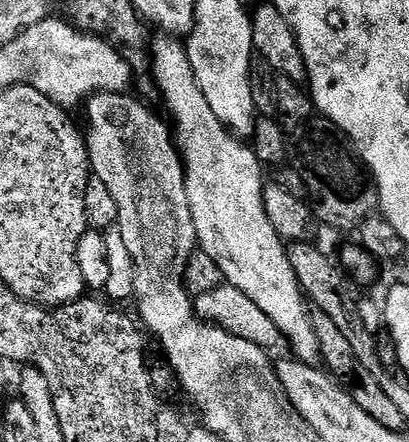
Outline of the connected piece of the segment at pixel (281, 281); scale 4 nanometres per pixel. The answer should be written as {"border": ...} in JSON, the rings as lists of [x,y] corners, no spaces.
{"border":[[[159,35],[149,45],[149,73],[153,78],[154,88],[159,88],[163,101],[167,104],[166,116],[169,118],[170,128],[173,130],[175,148],[183,163],[183,171],[187,178],[187,194],[189,195],[189,211],[193,215],[195,240],[198,248],[217,267],[221,267],[221,275],[226,284],[232,285],[237,291],[249,295],[273,323],[277,323],[277,331],[284,342],[291,344],[294,360],[304,361],[306,365],[314,366],[320,360],[317,335],[311,326],[309,302],[303,295],[303,288],[297,283],[297,275],[293,275],[291,258],[288,246],[282,237],[273,231],[273,223],[269,223],[269,215],[265,215],[263,202],[264,166],[260,165],[254,148],[244,143],[227,130],[213,111],[193,75],[193,67],[189,63],[189,55],[182,40]]]}

